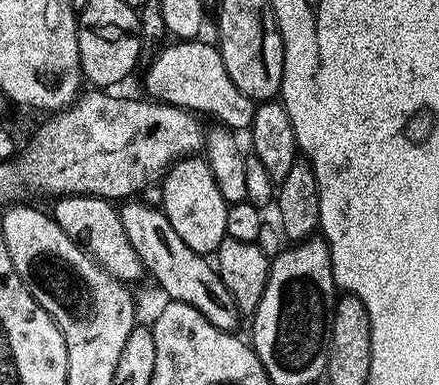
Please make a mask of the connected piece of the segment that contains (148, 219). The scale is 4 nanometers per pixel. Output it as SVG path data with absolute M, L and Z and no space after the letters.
M137 200L124 202L118 215L126 237L141 260L142 268L153 275L170 300L197 308L215 328L228 330L233 326L231 324L234 323L237 313L230 305L226 287L219 282L218 272L201 264L205 261L204 256L189 249L189 245L178 237L169 225L167 216L158 208L153 209L135 201Z

